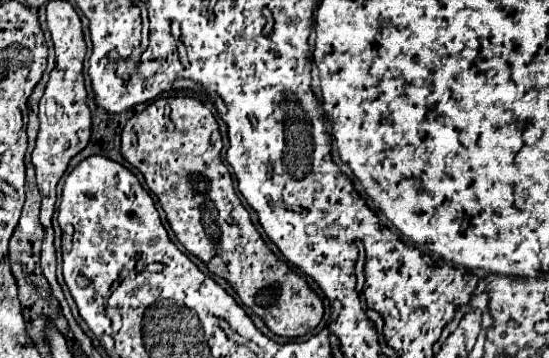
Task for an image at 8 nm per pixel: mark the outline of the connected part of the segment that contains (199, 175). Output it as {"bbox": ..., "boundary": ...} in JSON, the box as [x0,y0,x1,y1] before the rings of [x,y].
{"bbox":[121,97,323,339],"boundary":[[[161,97],[141,113],[135,113],[121,132],[121,154],[143,173],[147,187],[157,195],[159,205],[163,207],[167,221],[183,247],[199,257],[211,273],[223,277],[235,289],[243,305],[253,309],[265,321],[271,333],[289,339],[303,337],[321,323],[323,301],[299,273],[295,273],[265,245],[263,237],[251,223],[249,211],[235,195],[229,169],[221,161],[221,147],[221,133],[213,113],[193,97]]]}

